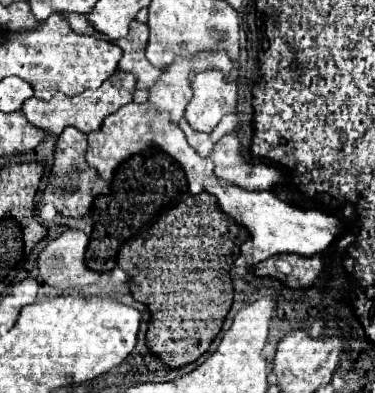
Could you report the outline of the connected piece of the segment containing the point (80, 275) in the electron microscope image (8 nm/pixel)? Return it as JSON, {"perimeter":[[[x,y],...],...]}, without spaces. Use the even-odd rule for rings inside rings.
{"perimeter":[[[69,229],[57,239],[49,241],[37,259],[41,279],[61,289],[97,283],[105,273],[97,273],[87,267],[85,249],[87,235],[75,229]]]}

